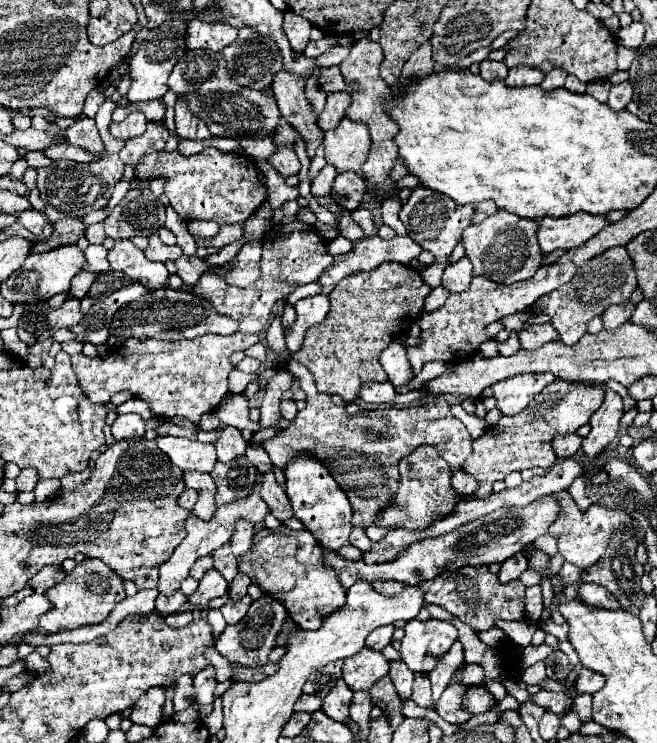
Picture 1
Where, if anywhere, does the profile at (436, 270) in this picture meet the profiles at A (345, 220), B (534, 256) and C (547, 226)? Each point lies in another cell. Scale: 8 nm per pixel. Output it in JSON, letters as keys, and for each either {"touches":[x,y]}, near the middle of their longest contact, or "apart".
{"A":"apart","B":{"touches":[463,232]},"C":"apart"}

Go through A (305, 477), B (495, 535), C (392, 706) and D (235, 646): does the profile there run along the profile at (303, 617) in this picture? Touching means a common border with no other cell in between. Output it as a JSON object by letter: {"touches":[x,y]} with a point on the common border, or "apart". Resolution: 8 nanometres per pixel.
{"A":{"touches":[315,538]},"B":{"touches":[333,571]},"C":"apart","D":{"touches":[280,602]}}

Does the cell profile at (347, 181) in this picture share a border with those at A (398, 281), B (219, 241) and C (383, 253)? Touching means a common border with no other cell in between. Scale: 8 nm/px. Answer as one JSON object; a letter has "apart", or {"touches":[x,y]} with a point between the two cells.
{"A":"apart","B":"apart","C":"apart"}

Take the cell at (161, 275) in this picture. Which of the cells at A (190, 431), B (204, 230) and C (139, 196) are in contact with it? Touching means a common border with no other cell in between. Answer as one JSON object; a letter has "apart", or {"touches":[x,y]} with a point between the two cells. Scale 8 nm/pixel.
{"A":"apart","B":"apart","C":{"touches":[122,238]}}

